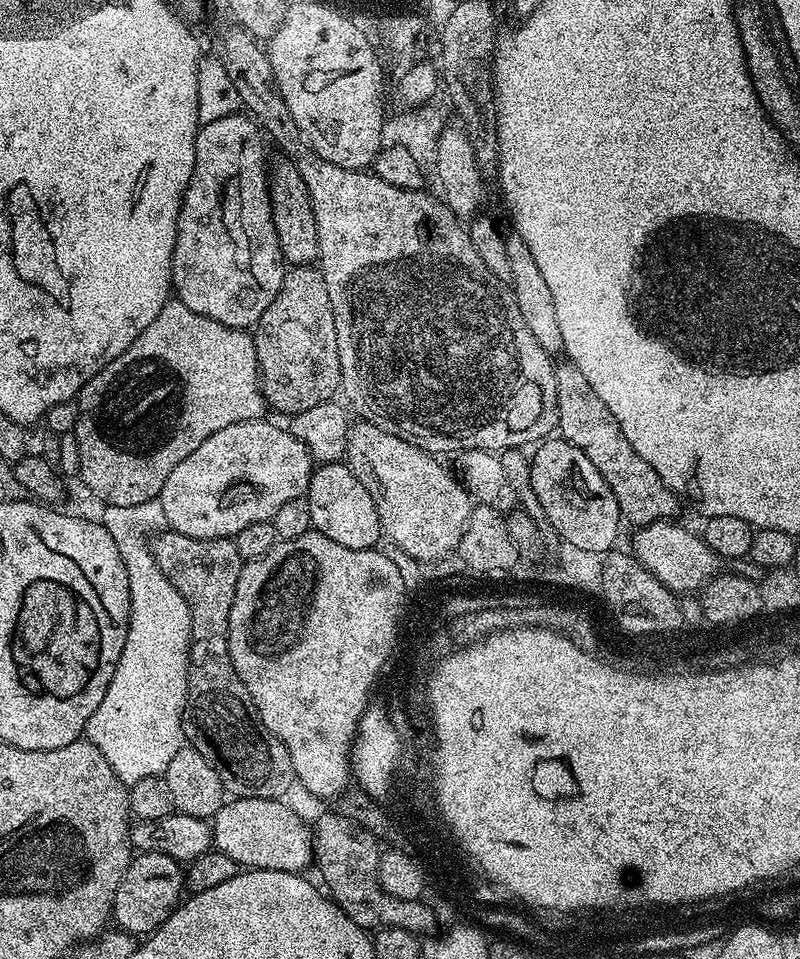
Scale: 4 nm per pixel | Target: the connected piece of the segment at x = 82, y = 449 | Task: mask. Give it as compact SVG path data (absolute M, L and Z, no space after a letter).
M169 299L167 304L162 306L158 318L134 338L134 342L114 362L110 362L94 378L90 378L84 383L84 389L81 390L78 397L80 406L80 417L76 423L74 439L76 439L76 452L80 455L80 476L84 479L84 484L97 496L98 499L104 500L105 505L113 504L114 506L138 506L138 502L150 502L157 499L166 486L166 478L174 471L174 466L182 462L210 434L218 434L218 430L226 430L226 426L234 426L238 422L247 420L258 420L265 415L266 405L264 403L264 390L260 387L260 367L258 366L258 354L256 353L256 341L243 328L231 328L222 326L222 322L214 322L210 318L202 318L202 314L194 314L190 306L186 306L178 299Z

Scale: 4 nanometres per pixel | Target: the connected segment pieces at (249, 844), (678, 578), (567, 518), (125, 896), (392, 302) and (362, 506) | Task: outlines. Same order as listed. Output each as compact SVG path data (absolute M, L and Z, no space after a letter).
M266 798L229 799L210 820L212 826L212 842L215 851L234 858L234 862L251 870L278 870L279 872L305 871L304 867L313 863L312 828L304 825L304 820L284 800L267 800Z
M659 520L653 524L637 527L635 529L636 537L633 538L630 548L642 566L646 566L646 570L650 570L650 574L654 574L654 578L658 578L658 582L662 582L662 586L666 586L677 594L696 594L721 571L722 561L714 554L714 550L710 550L710 546L706 546L703 535L696 533L695 536L690 529L683 528L682 525L676 523L672 520Z
M563 438L545 439L533 452L530 456L529 480L545 510L547 527L548 525L552 527L560 535L561 541L578 546L581 550L594 551L599 554L613 551L617 547L616 539L620 536L620 524L622 525L620 507L618 498L614 498L614 490L606 486L606 478L598 474L594 462L590 462L590 458L586 458L586 454L578 450L578 446L574 446L569 440Z
M158 851L133 855L126 878L122 878L122 886L118 886L118 894L114 898L112 920L115 927L133 938L155 932L181 903L180 891L183 893L185 888L186 872L181 861Z
M231 26L232 28L224 28L216 36L216 49L214 49L214 55L221 60L222 65L226 66L226 71L230 74L230 78L234 80L234 85L237 86L238 98L241 105L249 113L254 114L255 119L262 125L263 131L267 133L269 137L272 136L278 143L284 144L284 148L287 155L292 161L292 165L298 170L298 174L302 174L302 178L306 182L306 190L308 191L308 197L310 202L314 206L314 222L318 222L318 248L320 255L318 257L318 267L322 278L326 278L326 290L330 290L330 302L332 303L332 309L334 310L334 330L338 334L338 358L340 359L340 386L342 389L342 396L345 401L350 405L352 403L351 411L357 412L359 419L366 424L373 424L378 426L382 430L386 430L386 434L394 434L398 438L402 438L406 442L410 442L414 446L418 446L423 452L431 452L433 454L441 454L440 452L453 452L453 454L459 454L461 452L469 452L477 448L478 450L486 450L488 452L494 452L500 454L503 450L508 448L527 449L527 444L536 446L541 443L545 438L551 437L553 433L557 431L560 419L558 418L558 390L556 389L556 370L554 367L554 360L548 352L539 345L538 338L534 333L531 333L526 326L526 321L522 318L522 313L518 308L518 302L516 301L513 289L509 287L507 283L498 278L494 278L494 274L490 274L490 270L486 270L486 262L482 262L482 257L474 250L474 242L470 242L468 237L467 227L462 223L461 217L456 216L452 211L444 205L443 199L437 198L435 195L427 196L427 191L421 190L415 192L414 190L406 190L405 188L399 188L398 186L390 186L390 182L386 182L382 178L376 175L372 170L357 170L355 168L343 168L342 166L334 166L334 162L326 162L326 158L322 158L314 149L309 146L307 140L304 139L304 135L300 132L300 128L294 122L294 114L290 114L290 106L286 106L286 102L282 98L282 94L278 86L276 85L276 79L274 78L274 70L270 66L270 58L267 51L262 47L261 41L256 39L246 29L239 26Z
M347 463L320 464L312 473L306 499L310 506L313 529L338 542L338 546L346 546L350 550L366 550L376 548L381 543L378 506L374 506L370 490L358 482Z

